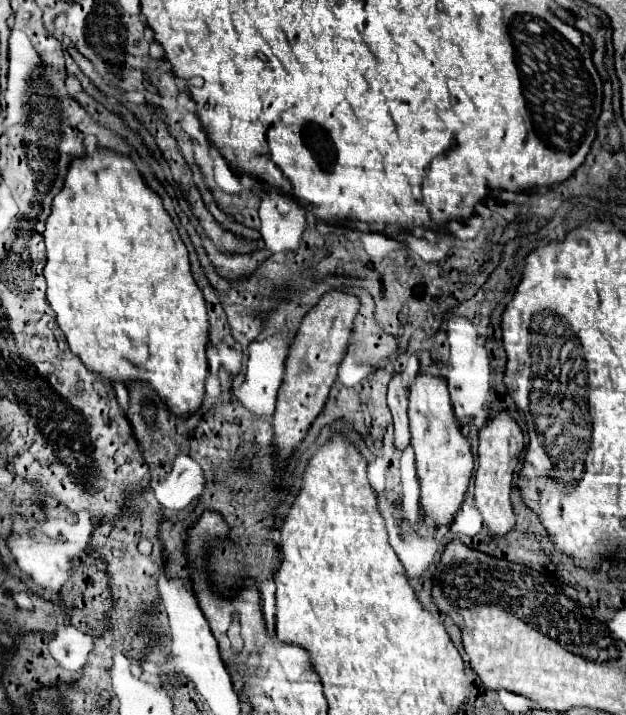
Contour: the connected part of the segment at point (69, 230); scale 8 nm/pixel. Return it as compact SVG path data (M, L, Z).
M99 146L95 152L85 152L83 156L73 158L67 168L63 188L53 198L51 214L45 222L43 240L47 246L47 264L43 270L45 280L47 280L47 302L57 314L57 324L63 330L63 334L69 342L69 348L85 362L85 366L89 370L99 372L103 378L107 378L111 382L121 380L125 384L129 384L131 380L145 380L167 402L171 412L175 412L179 416L187 416L187 414L195 412L201 406L201 400L205 394L205 376L207 376L207 352L205 350L207 350L209 318L207 318L207 310L205 310L205 300L203 300L199 286L195 284L195 280L191 276L189 252L179 236L179 230L177 230L173 218L167 214L161 196L149 188L149 184L145 182L141 172L135 168L135 162L125 154L117 154L103 146Z

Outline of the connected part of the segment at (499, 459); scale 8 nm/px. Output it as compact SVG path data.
M507 410L497 412L497 416L487 420L487 424L479 430L479 466L475 474L475 504L483 516L483 524L491 530L493 536L507 534L515 524L511 492L513 492L513 474L519 464L519 456L523 448L525 448L523 432Z

